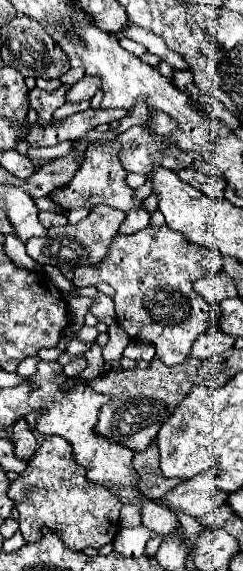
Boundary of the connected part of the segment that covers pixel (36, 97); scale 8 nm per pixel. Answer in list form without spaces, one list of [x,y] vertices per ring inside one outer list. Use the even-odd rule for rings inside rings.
[[[61,86],[53,92],[43,92],[39,88],[33,88],[29,92],[29,106],[37,110],[39,118],[43,118],[45,122],[51,122],[53,112],[63,104],[63,94],[67,92],[67,86]]]

